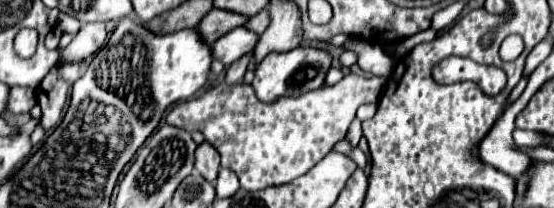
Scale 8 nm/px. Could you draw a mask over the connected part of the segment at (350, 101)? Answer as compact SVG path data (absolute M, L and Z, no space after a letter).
M345 75L331 87L319 87L303 97L259 105L251 85L219 85L203 95L175 105L165 121L183 127L187 133L201 131L221 155L221 167L231 169L245 191L259 191L273 185L289 183L305 175L331 147L341 141L363 103L377 103L385 93L385 79Z

